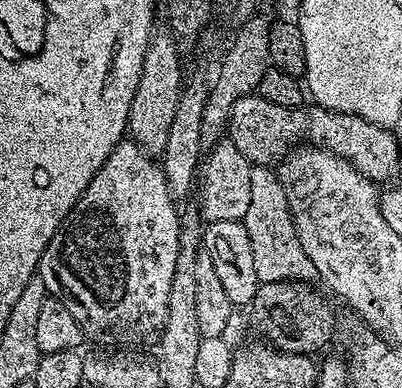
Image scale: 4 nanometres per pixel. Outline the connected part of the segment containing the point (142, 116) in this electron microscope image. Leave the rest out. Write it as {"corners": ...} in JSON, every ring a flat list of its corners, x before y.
{"corners":[[165,31,158,32,150,41,147,55,143,59,143,71,139,75,139,83,135,87,129,104,127,133,143,152,150,155,160,155,167,147,167,134,171,132,171,119,175,117,175,107,183,88,181,60,183,57,178,50,176,40]]}

